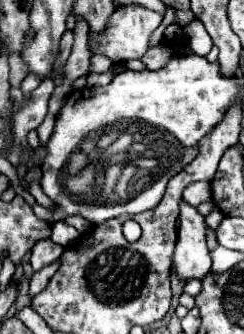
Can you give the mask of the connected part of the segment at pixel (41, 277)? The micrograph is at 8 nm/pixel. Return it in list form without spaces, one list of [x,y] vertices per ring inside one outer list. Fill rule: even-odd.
[[[55,260],[53,264],[49,264],[49,266],[43,266],[39,272],[35,272],[33,274],[33,278],[31,278],[31,288],[29,288],[29,294],[33,296],[35,292],[41,292],[45,286],[47,286],[47,280],[59,270],[59,266],[61,266],[61,260]]]

